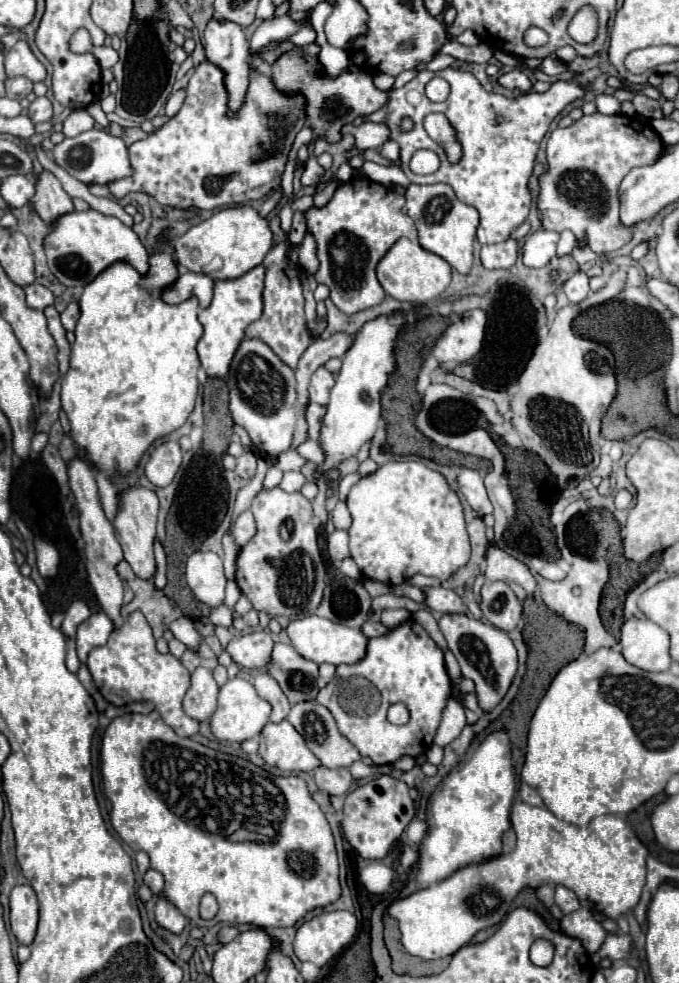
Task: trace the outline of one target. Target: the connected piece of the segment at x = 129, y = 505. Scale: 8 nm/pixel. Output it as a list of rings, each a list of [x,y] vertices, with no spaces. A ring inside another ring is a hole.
[[[135,487],[135,489],[127,489],[123,493],[121,505],[123,505],[123,509],[121,509],[121,513],[117,513],[113,527],[115,527],[115,535],[121,543],[121,549],[123,549],[123,557],[139,579],[153,579],[153,575],[157,571],[157,563],[155,563],[155,555],[153,555],[153,541],[155,541],[159,499],[151,489]]]

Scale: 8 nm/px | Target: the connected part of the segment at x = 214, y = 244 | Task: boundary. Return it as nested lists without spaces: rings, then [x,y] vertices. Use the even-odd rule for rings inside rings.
[[[235,207],[223,209],[209,219],[193,225],[185,235],[175,239],[175,259],[179,265],[187,267],[189,271],[207,274],[211,279],[237,279],[263,263],[265,255],[273,247],[273,237],[267,219],[259,217],[259,213],[249,207]]]

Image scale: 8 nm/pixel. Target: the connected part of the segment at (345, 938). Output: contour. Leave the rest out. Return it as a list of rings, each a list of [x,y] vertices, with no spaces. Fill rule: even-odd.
[[[331,911],[305,921],[295,935],[295,955],[299,961],[311,961],[317,967],[329,963],[341,953],[357,933],[357,918],[349,911]]]

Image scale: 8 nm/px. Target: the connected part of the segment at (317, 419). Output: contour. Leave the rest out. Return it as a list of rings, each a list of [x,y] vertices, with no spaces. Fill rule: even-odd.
[[[309,403],[307,407],[307,423],[309,423],[309,439],[319,439],[321,433],[321,415],[325,415],[325,407],[317,403]]]

